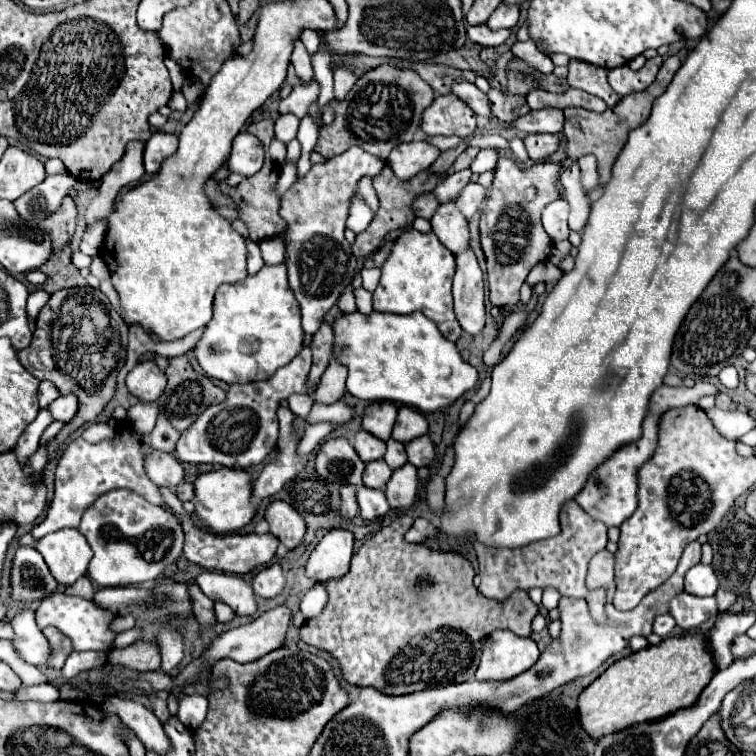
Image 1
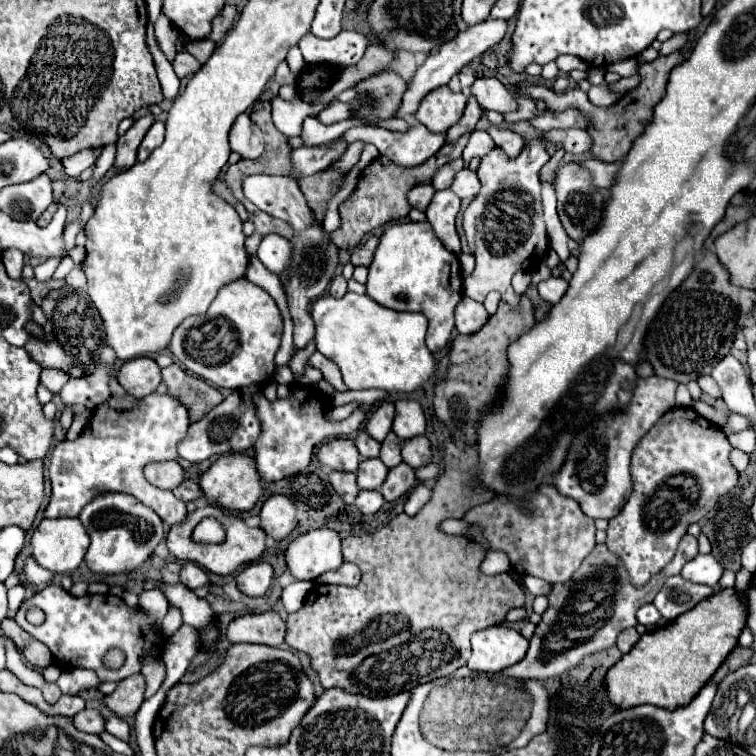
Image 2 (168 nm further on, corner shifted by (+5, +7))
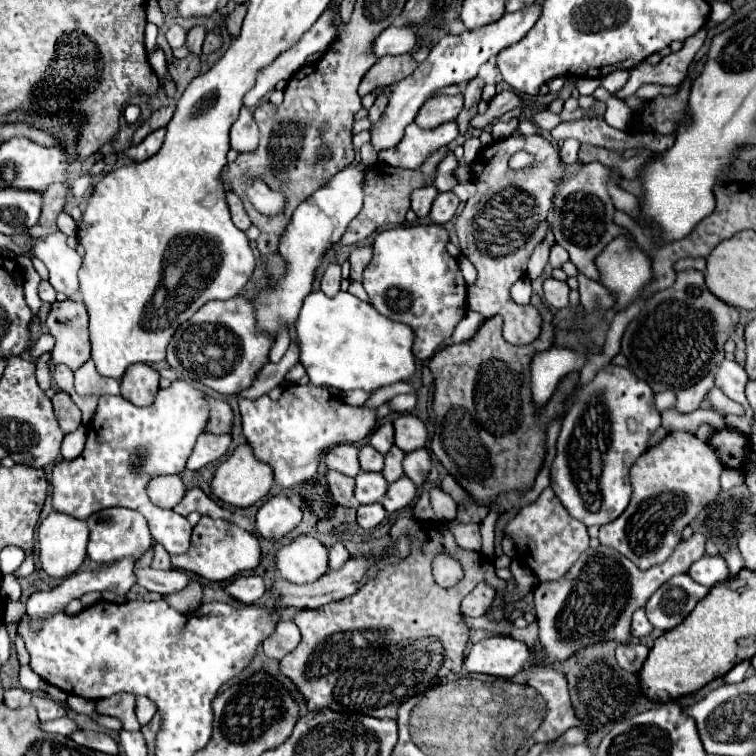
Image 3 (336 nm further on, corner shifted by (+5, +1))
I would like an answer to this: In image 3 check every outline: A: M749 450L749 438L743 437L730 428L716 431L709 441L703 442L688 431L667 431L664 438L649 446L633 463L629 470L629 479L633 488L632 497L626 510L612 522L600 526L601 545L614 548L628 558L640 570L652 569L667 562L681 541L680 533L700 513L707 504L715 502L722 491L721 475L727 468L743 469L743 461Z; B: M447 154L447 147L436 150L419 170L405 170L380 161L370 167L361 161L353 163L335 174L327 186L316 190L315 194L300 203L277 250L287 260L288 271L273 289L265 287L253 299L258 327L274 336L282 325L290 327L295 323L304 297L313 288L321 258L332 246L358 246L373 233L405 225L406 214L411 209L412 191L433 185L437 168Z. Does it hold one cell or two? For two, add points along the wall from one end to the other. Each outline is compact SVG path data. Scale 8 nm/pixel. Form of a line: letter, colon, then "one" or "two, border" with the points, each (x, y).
A: two, border (709, 441), (708, 443), (718, 454), (719, 459), (725, 466)
B: two, border (369, 167), (364, 172), (362, 180), (362, 204), (347, 224), (338, 244)

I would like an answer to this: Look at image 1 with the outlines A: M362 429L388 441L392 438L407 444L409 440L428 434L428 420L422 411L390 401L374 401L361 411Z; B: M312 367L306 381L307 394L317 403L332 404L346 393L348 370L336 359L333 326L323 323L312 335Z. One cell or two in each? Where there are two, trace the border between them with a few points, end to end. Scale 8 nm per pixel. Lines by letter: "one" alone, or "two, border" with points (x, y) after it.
A: two, border (398, 405), (390, 434), (391, 437)
B: two, border (334, 355), (328, 360), (327, 366), (320, 374), (313, 395)

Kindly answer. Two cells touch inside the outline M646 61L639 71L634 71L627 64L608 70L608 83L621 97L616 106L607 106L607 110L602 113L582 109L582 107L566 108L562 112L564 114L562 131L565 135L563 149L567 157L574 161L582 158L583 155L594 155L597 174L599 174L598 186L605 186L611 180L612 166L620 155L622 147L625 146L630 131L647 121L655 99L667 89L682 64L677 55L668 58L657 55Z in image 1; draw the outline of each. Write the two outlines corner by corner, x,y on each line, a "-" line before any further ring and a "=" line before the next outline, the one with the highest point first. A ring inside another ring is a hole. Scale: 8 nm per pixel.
661,55
647,59
647,62
639,71
634,71
627,64
621,65
621,67
616,69
610,69
608,70
608,83
611,89
618,93
621,98
631,93
645,91
656,79
656,75
664,60
665,57
=
677,55
665,58
662,67
660,67
656,75
656,79
653,80
649,88
646,88
645,91
638,91
622,97
616,106
607,106
607,110
602,113
582,109
582,107
566,108
562,112
564,114
562,131
565,135
562,143
563,149
565,149
567,157
574,161
582,158
583,155
594,155
597,174
599,174
598,186
605,186
611,180
612,166
620,155
622,147
625,146
630,131
647,121
647,118
651,115
655,99
660,97
667,89
681,64

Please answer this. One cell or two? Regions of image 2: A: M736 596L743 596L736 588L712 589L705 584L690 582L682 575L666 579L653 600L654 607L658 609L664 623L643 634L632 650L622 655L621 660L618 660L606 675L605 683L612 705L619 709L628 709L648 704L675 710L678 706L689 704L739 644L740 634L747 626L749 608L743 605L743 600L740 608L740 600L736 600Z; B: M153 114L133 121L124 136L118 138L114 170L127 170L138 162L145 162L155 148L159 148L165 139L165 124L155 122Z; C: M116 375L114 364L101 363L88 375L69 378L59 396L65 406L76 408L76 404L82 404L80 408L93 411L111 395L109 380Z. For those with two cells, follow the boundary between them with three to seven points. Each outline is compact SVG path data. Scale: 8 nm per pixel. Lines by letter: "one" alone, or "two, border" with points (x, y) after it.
A: two, border (715, 589), (710, 597), (701, 599), (693, 607), (674, 619), (664, 622)
B: two, border (154, 120), (137, 147), (137, 160)
C: one

